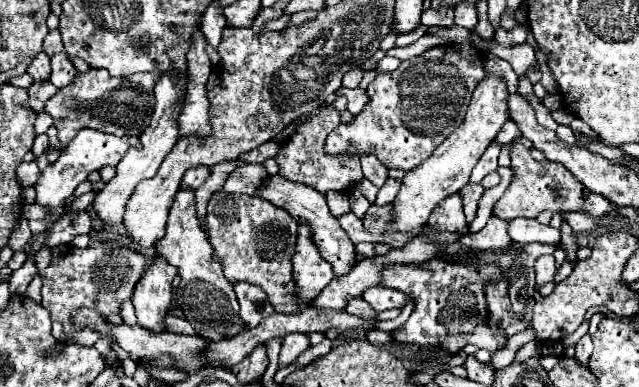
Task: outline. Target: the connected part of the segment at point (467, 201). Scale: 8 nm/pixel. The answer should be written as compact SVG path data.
M467 184L463 190L461 190L461 196L463 196L463 210L465 210L465 218L467 222L471 224L475 214L477 214L477 204L483 196L483 186L481 184Z

